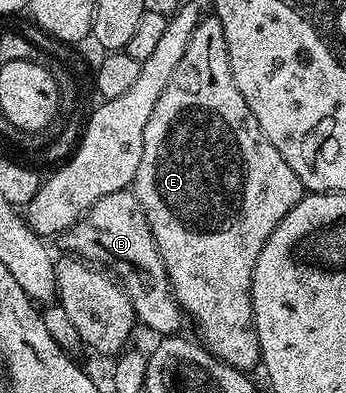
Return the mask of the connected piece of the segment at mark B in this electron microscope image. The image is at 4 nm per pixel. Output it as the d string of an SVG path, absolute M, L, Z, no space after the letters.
M132 190L107 193L107 197L95 201L88 213L65 232L63 242L69 250L66 252L100 265L121 284L121 288L129 294L133 314L140 326L142 323L157 337L172 336L180 332L177 330L181 326L186 326L187 316L173 295L169 274L165 271L159 249L147 225L145 210L133 196Z

